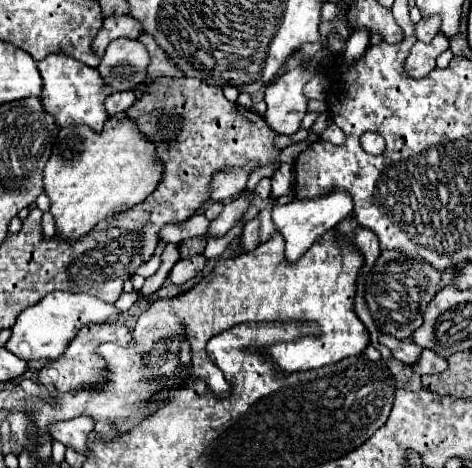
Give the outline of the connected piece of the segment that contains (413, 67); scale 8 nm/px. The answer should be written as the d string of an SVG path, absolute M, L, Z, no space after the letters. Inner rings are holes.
M436 35L430 43L416 41L404 61L404 71L412 79L426 77L436 67L436 57L448 49L448 39L444 35Z

